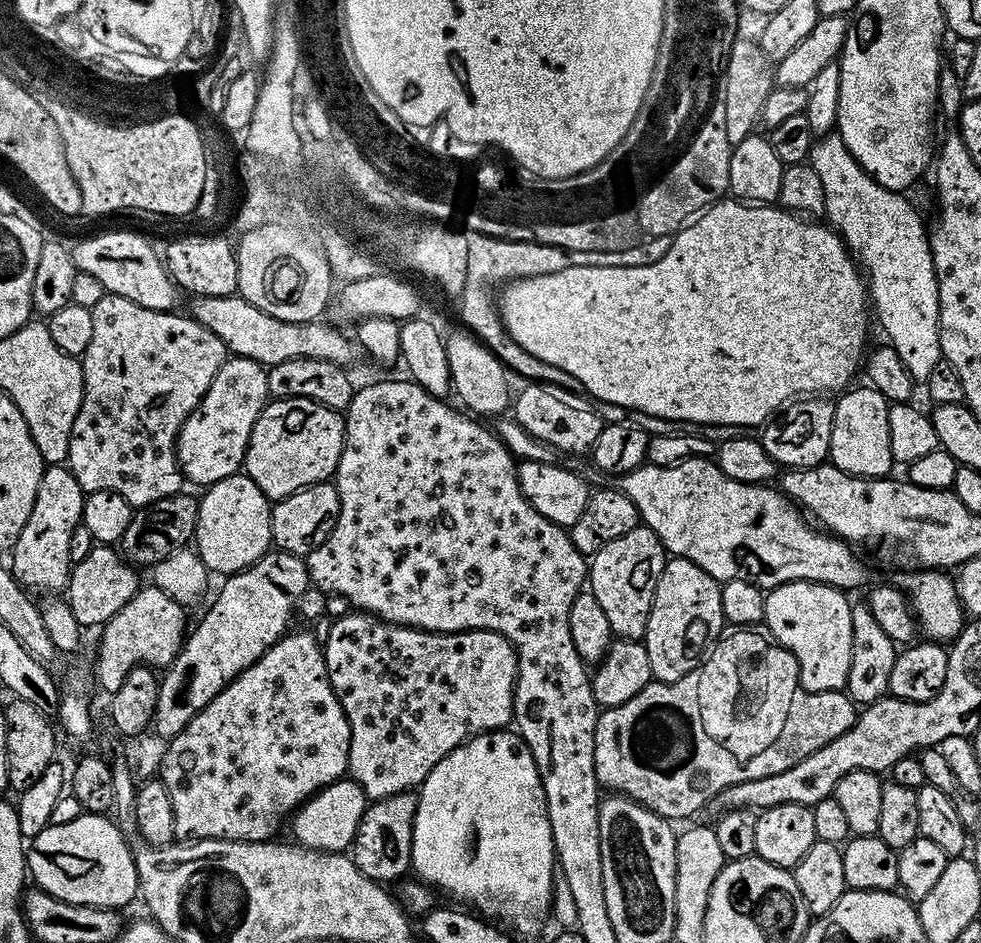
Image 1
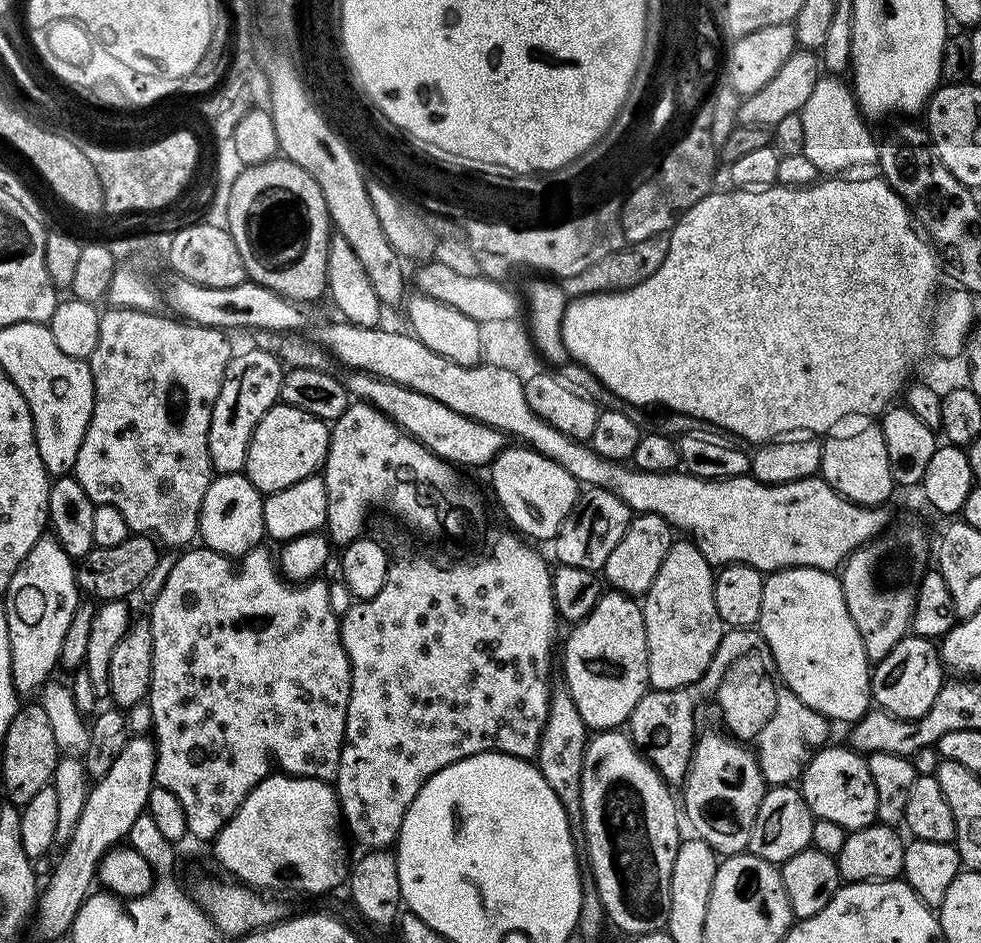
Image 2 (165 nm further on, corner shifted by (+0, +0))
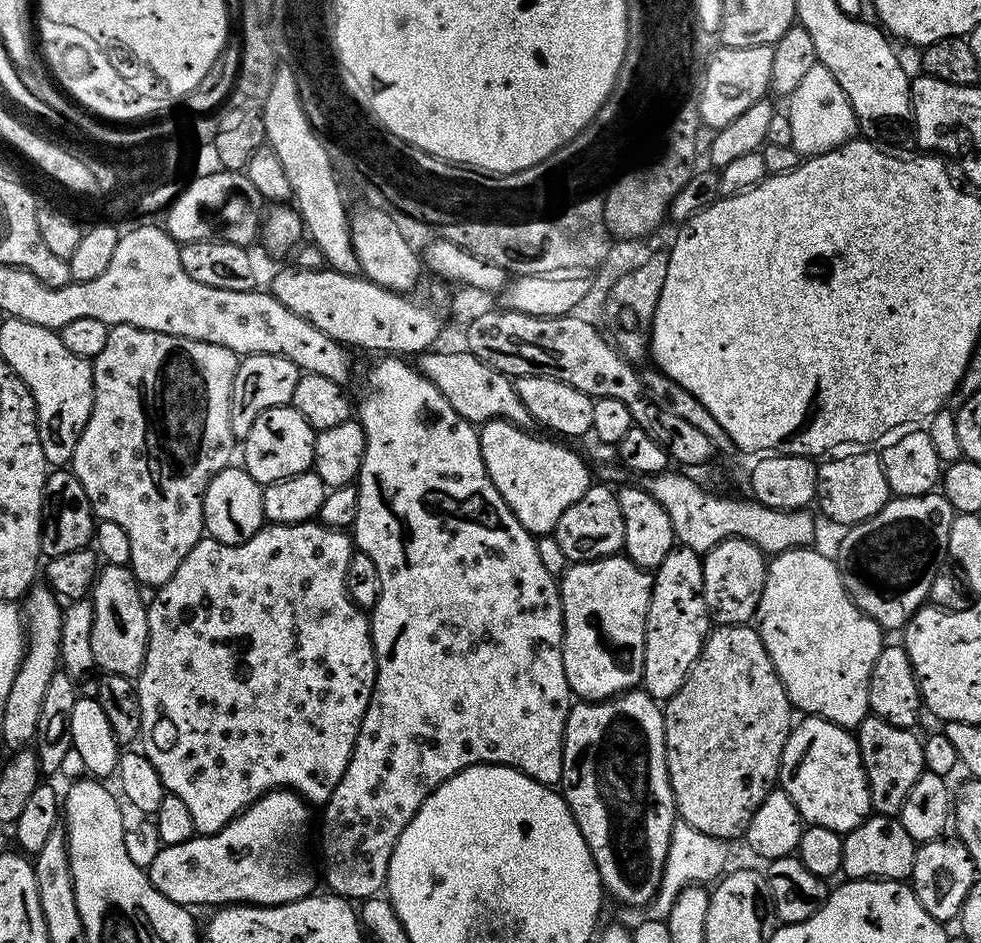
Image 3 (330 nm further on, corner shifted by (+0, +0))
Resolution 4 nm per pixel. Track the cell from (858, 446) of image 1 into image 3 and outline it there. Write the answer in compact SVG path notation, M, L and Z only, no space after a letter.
M856 450L853 456L840 456L837 460L825 459L816 470L816 498L815 503L820 504L820 508L836 524L851 526L861 524L862 521L870 519L878 510L882 510L890 499L888 483L884 467L879 455L868 453L868 450Z

